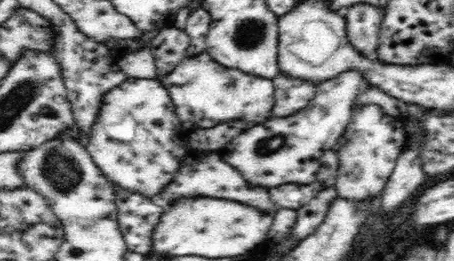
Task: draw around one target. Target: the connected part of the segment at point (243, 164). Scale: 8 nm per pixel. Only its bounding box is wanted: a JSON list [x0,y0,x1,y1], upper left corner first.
[220,70,362,187]

